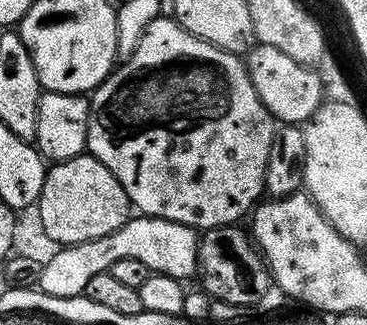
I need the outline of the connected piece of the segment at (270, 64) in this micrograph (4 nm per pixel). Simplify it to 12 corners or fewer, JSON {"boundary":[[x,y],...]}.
{"boundary":[[270,44],[246,64],[281,124],[303,124],[323,105],[315,68]]}

